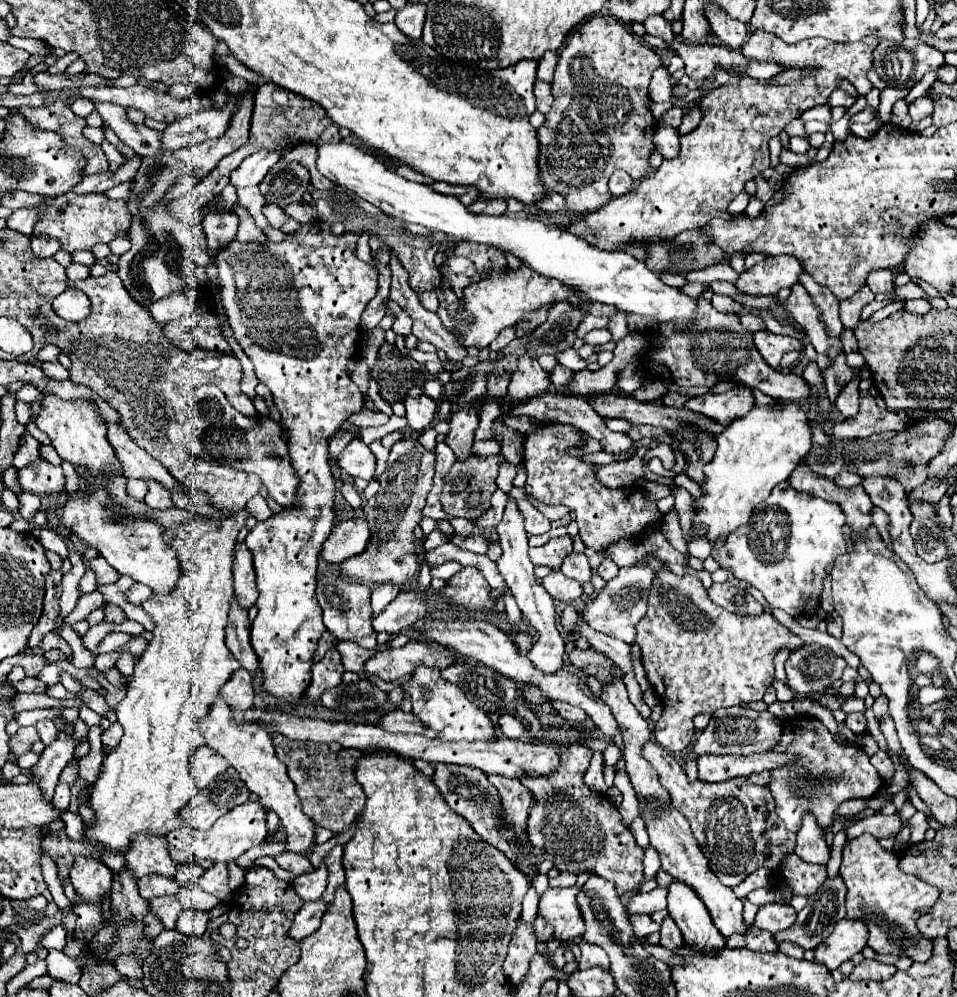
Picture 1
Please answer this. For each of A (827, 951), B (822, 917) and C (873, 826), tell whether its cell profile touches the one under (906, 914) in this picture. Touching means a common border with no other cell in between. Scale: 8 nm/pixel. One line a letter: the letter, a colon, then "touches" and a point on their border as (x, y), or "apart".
A: touches (866, 925)
B: touches (845, 894)
C: touches (865, 833)

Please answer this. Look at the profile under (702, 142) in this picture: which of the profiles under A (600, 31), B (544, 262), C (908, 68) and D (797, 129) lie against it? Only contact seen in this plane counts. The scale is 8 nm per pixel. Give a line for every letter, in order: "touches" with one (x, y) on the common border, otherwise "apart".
A: touches (597, 209)
B: touches (589, 243)
C: touches (872, 52)
D: touches (791, 120)

